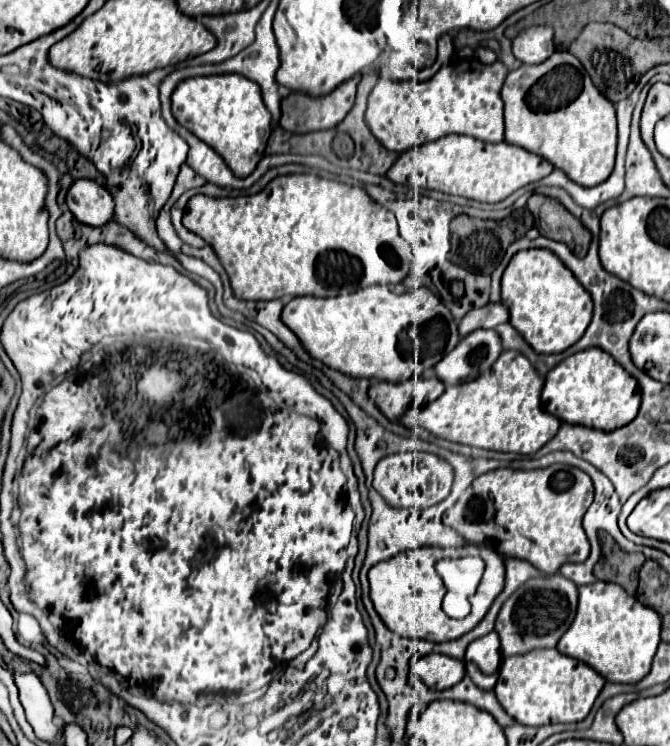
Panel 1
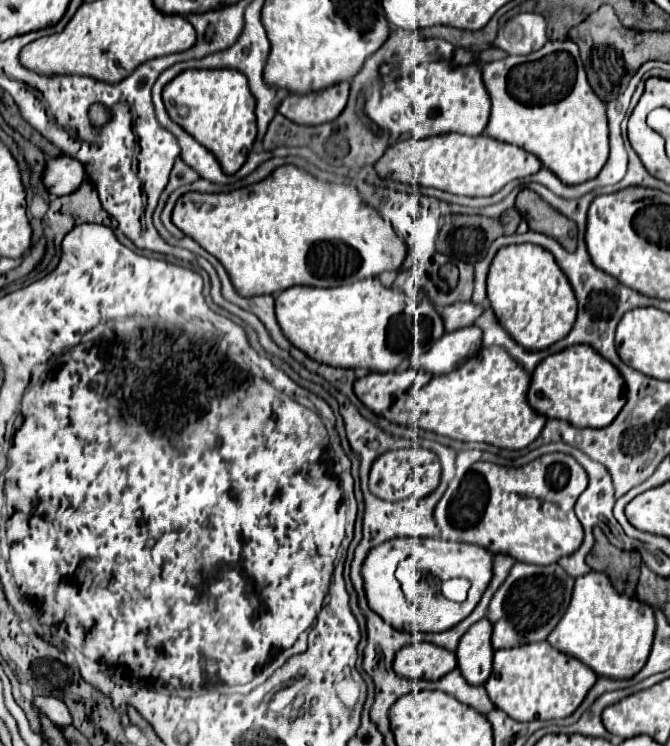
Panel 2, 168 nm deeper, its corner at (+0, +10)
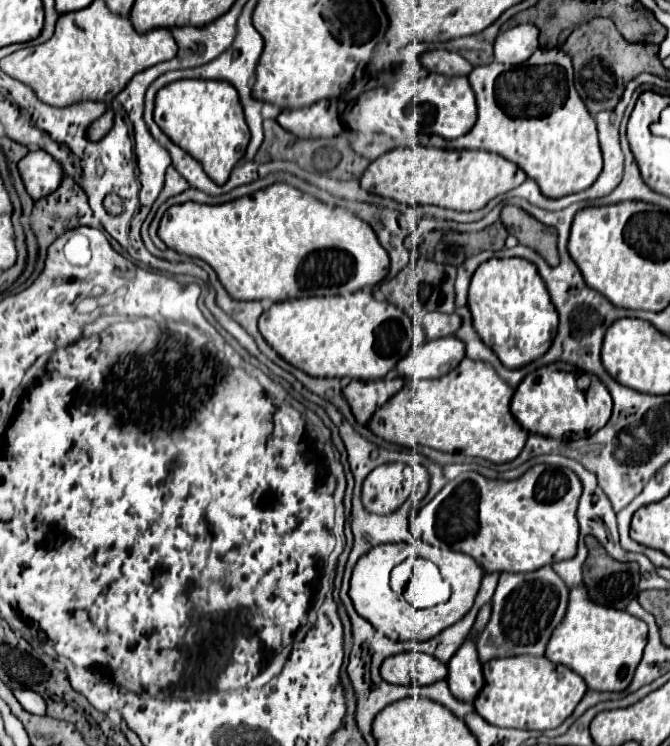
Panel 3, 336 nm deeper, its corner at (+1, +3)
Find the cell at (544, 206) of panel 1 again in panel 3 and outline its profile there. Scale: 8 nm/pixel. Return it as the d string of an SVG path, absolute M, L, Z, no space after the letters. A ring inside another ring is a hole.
M506 205L502 209L500 219L504 225L510 225L508 227L510 233L514 233L522 245L536 249L552 267L556 267L560 263L558 247L556 247L558 237L556 237L554 227L540 223L538 219L528 215L524 209L514 207L514 205Z

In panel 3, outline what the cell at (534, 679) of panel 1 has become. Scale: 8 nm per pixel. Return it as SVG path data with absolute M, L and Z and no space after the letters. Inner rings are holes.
M518 655L484 663L484 687L474 699L476 713L498 727L516 729L554 729L572 715L586 693L584 679L564 665L552 663L548 657Z

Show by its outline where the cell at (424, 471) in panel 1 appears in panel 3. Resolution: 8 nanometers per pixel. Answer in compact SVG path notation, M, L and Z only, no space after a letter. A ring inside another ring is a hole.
M386 463L364 479L362 503L372 513L388 515L396 511L412 491L414 467L408 463Z

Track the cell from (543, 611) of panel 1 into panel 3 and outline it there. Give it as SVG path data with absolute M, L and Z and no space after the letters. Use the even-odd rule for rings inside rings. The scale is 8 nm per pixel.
M550 565L532 573L502 573L492 597L492 617L476 641L480 661L510 655L544 655L552 631L566 613L566 605L568 587Z

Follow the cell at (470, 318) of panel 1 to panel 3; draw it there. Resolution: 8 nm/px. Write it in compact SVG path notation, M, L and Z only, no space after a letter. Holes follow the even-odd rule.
M426 313L420 319L420 325L424 325L426 331L426 339L440 339L446 335L454 335L456 329L460 329L462 325L462 317L458 313L446 315L446 313Z

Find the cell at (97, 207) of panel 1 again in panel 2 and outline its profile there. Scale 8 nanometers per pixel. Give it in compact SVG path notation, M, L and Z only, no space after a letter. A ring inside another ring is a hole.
M61 154L45 164L43 170L43 184L51 196L65 196L79 188L85 178L85 168L79 160Z

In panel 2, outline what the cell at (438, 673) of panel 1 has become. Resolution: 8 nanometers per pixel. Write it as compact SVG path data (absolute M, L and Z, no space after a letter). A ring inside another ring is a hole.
M429 642L409 644L401 648L393 660L395 674L409 680L439 680L455 666L457 658L453 652Z

